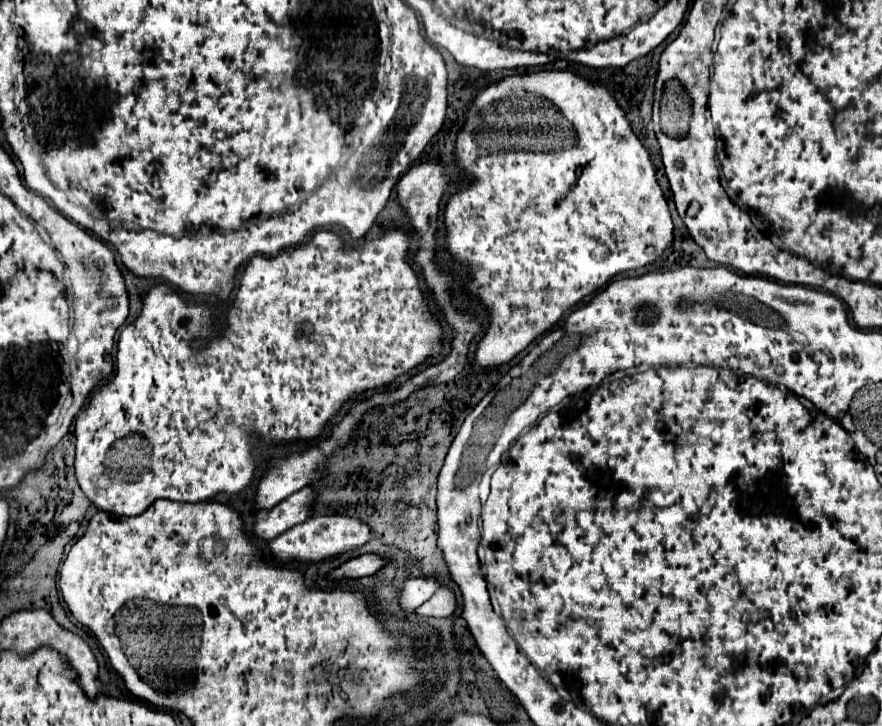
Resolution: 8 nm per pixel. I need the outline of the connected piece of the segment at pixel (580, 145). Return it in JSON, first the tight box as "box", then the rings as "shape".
{"box":[445,72,673,372],"shape":[[[537,72],[537,74],[525,74],[525,76],[509,76],[503,78],[497,84],[487,86],[485,90],[477,92],[477,98],[473,100],[469,112],[467,112],[467,124],[457,136],[457,152],[455,152],[459,166],[469,174],[469,178],[475,176],[475,182],[469,180],[465,188],[455,194],[445,210],[445,224],[447,224],[447,246],[453,258],[461,260],[465,266],[469,266],[473,280],[467,284],[467,292],[473,296],[479,296],[483,306],[489,312],[489,324],[485,330],[485,336],[481,340],[477,352],[475,352],[475,362],[473,362],[473,372],[489,368],[489,366],[499,366],[509,362],[515,354],[525,350],[537,336],[545,334],[551,330],[575,304],[579,304],[583,298],[592,295],[595,290],[605,286],[615,274],[627,272],[627,270],[637,270],[653,262],[657,256],[663,254],[663,250],[671,244],[673,240],[673,222],[671,214],[667,208],[667,200],[657,184],[655,176],[655,166],[649,158],[649,152],[641,144],[641,140],[635,136],[631,130],[625,112],[619,108],[615,98],[609,94],[607,88],[599,84],[591,84],[573,72]]]}

